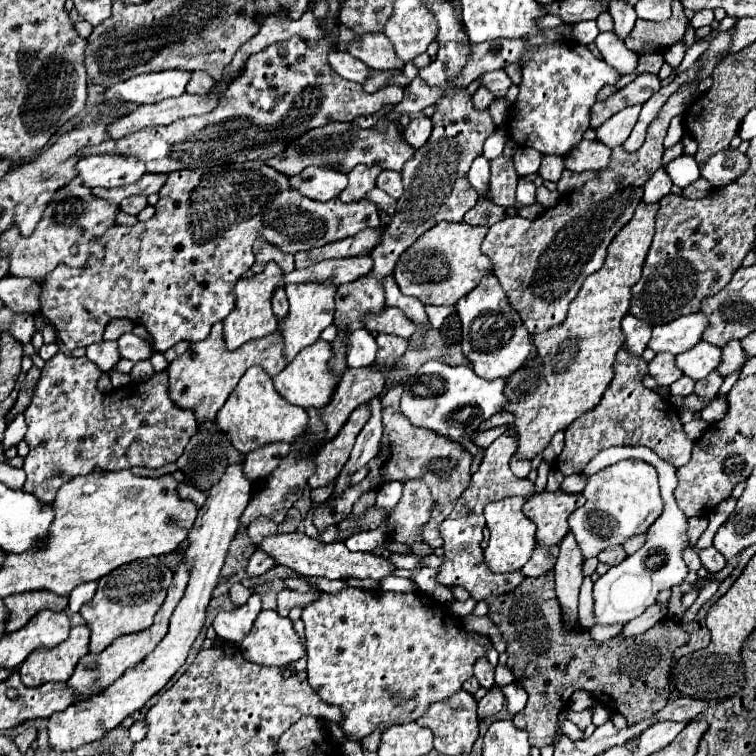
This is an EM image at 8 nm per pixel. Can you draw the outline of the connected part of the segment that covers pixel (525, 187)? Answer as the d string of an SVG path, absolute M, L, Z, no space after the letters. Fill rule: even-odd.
M519 178L519 184L517 184L517 202L527 206L527 204L533 204L535 202L535 184L525 180L525 178Z

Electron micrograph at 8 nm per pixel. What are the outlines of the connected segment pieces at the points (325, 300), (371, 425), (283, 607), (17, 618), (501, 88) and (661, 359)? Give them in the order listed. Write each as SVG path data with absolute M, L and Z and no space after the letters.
M301 282L301 284L287 284L285 286L287 298L289 298L289 314L283 322L279 322L279 332L283 334L285 340L285 358L291 362L297 352L309 344L313 344L319 334L333 324L333 316L335 316L335 294L337 294L337 286L333 286L331 282Z
M379 398L371 400L369 406L371 406L371 418L369 418L367 426L363 428L363 432L359 434L349 462L345 464L345 468L341 470L341 474L337 478L337 488L335 488L333 496L339 496L349 486L349 480L351 480L353 472L357 468L361 468L363 464L367 464L373 456L377 456L377 452L381 448L383 424L381 424L381 402L379 402Z
M285 588L285 590L281 590L277 594L277 614L279 616L287 616L293 606L307 606L317 596L319 596L319 592L305 592L305 594L301 594L301 592Z
M35 590L35 592L21 592L5 598L5 606L9 608L7 618L7 632L15 632L23 628L35 614L41 610L61 612L69 604L69 598L57 596L49 590Z
M495 70L495 72L483 74L483 76L479 78L479 86L491 90L491 94L493 94L495 98L501 98L501 96L507 94L507 90L509 90L509 86L511 86L511 80L509 80L509 76L507 76L503 70Z
M659 352L649 362L649 374L661 386L671 386L675 380L679 380L683 376L683 372L675 366L675 354L671 354L671 352Z

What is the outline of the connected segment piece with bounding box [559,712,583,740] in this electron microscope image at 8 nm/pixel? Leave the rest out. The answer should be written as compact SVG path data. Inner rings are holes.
M567 712L559 714L559 720L563 722L563 732L565 732L567 738L571 738L571 740L583 740L583 730L579 730L573 722L567 720Z

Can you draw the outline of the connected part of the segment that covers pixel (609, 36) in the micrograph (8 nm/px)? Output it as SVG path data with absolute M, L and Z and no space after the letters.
M603 32L595 40L599 52L603 54L603 60L611 66L615 66L621 74L631 74L637 68L637 54L627 50L623 40L613 32Z

